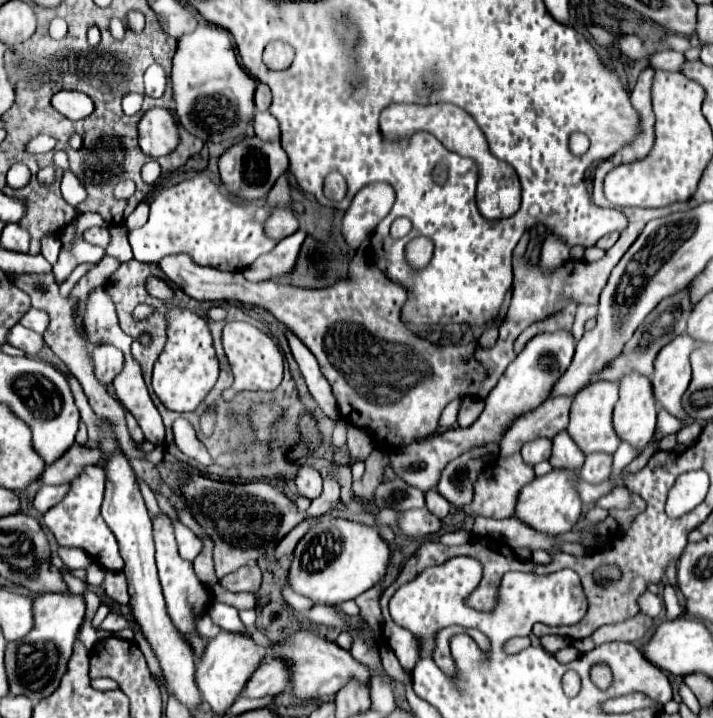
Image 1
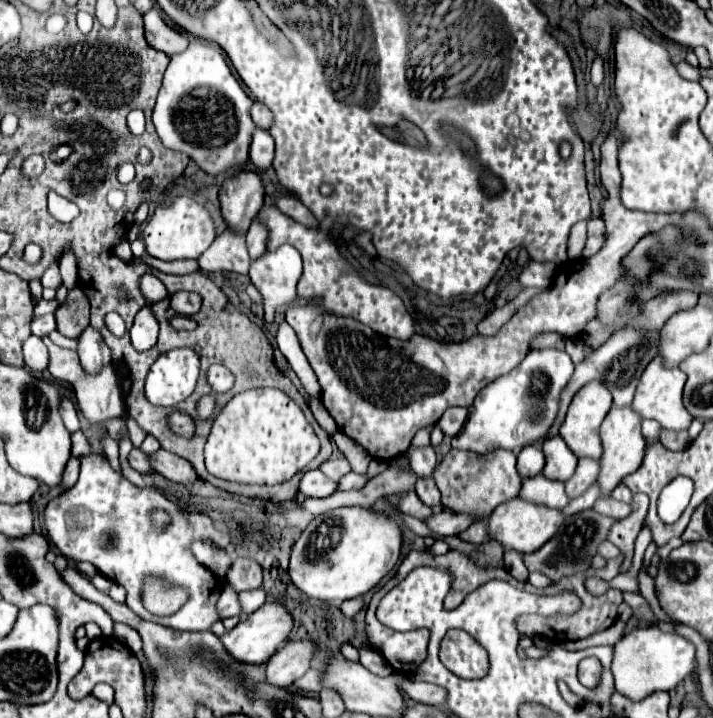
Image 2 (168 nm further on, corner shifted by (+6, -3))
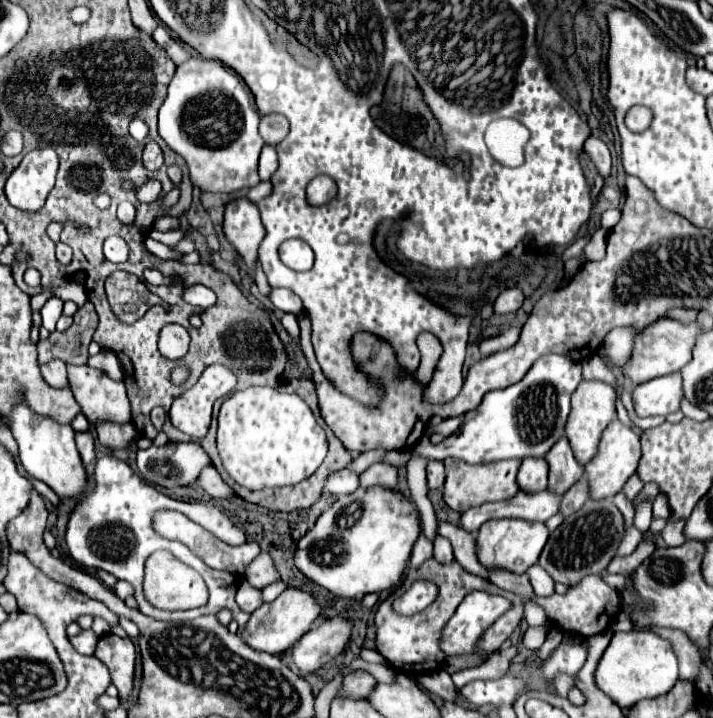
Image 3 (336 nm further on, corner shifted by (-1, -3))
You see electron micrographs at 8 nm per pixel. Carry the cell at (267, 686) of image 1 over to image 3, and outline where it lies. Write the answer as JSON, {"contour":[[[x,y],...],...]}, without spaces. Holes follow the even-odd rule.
{"contour":[[[331,617],[317,623],[291,649],[291,659],[301,673],[315,673],[325,663],[333,661],[347,645],[353,621]]]}

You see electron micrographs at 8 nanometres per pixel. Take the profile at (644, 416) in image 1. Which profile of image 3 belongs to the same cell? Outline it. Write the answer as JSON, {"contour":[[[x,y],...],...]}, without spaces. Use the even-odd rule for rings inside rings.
{"contour":[[[621,421],[609,423],[607,429],[601,435],[597,455],[591,459],[591,463],[585,465],[585,475],[589,481],[589,497],[591,499],[605,499],[617,495],[627,479],[637,471],[637,463],[641,459],[641,445],[639,445],[639,435],[625,427]]]}

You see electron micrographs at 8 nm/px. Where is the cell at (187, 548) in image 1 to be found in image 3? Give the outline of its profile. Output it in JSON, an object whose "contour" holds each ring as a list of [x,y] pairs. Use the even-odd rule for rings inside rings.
{"contour":[[[185,517],[185,541],[195,555],[199,555],[213,569],[229,569],[239,577],[245,573],[247,563],[251,563],[259,555],[259,545],[255,541],[247,541],[239,547],[231,547],[223,541],[217,541],[209,531],[201,529],[197,523]]]}

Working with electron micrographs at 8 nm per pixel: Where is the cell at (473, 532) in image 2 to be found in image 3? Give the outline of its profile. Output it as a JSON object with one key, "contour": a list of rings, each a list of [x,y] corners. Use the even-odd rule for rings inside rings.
{"contour":[[[439,523],[439,535],[447,537],[453,545],[453,555],[455,555],[455,561],[467,571],[467,573],[473,573],[473,575],[479,575],[483,579],[487,579],[487,569],[481,567],[479,559],[477,559],[477,553],[475,553],[475,537],[471,533],[467,533],[465,529],[459,529],[451,523]]]}

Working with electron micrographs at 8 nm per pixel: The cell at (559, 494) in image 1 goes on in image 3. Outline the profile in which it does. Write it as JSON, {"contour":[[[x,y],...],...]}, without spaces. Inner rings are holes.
{"contour":[[[495,519],[483,523],[483,527],[477,533],[477,559],[487,569],[505,569],[511,573],[525,573],[541,555],[541,549],[545,547],[545,541],[549,537],[549,531],[543,523],[527,523],[521,519]]]}

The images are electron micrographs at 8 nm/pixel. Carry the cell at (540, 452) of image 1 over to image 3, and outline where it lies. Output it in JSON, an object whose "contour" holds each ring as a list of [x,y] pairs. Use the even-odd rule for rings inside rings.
{"contour":[[[523,459],[517,475],[517,485],[525,493],[537,493],[547,489],[547,463],[545,459]]]}

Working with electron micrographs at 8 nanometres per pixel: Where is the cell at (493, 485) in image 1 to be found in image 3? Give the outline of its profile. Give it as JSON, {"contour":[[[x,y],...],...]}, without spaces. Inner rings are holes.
{"contour":[[[445,459],[445,485],[443,485],[443,501],[457,513],[465,513],[469,507],[479,507],[483,503],[491,501],[503,501],[511,499],[519,487],[517,487],[517,469],[521,461],[509,459],[499,463],[487,463],[487,465],[467,465],[459,459]]]}

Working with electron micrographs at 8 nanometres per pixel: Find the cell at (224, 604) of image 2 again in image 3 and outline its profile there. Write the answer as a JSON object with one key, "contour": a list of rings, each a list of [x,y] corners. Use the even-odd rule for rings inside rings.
{"contour":[[[243,581],[239,585],[239,591],[237,591],[237,603],[243,611],[247,613],[253,613],[257,607],[263,605],[263,597],[261,597],[261,589],[255,589],[251,587],[247,581]]]}

